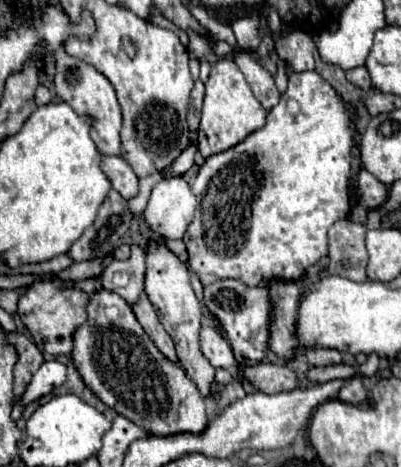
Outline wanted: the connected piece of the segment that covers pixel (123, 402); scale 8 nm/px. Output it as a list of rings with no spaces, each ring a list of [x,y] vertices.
[[[98,290],[92,296],[88,304],[88,322],[80,326],[74,334],[72,362],[82,374],[84,382],[108,408],[132,420],[136,426],[144,428],[154,436],[174,436],[174,434],[186,434],[186,432],[202,434],[204,428],[208,426],[204,396],[200,396],[196,384],[188,380],[186,372],[178,364],[168,362],[160,354],[160,350],[154,346],[154,342],[138,324],[128,302],[110,290]]]

